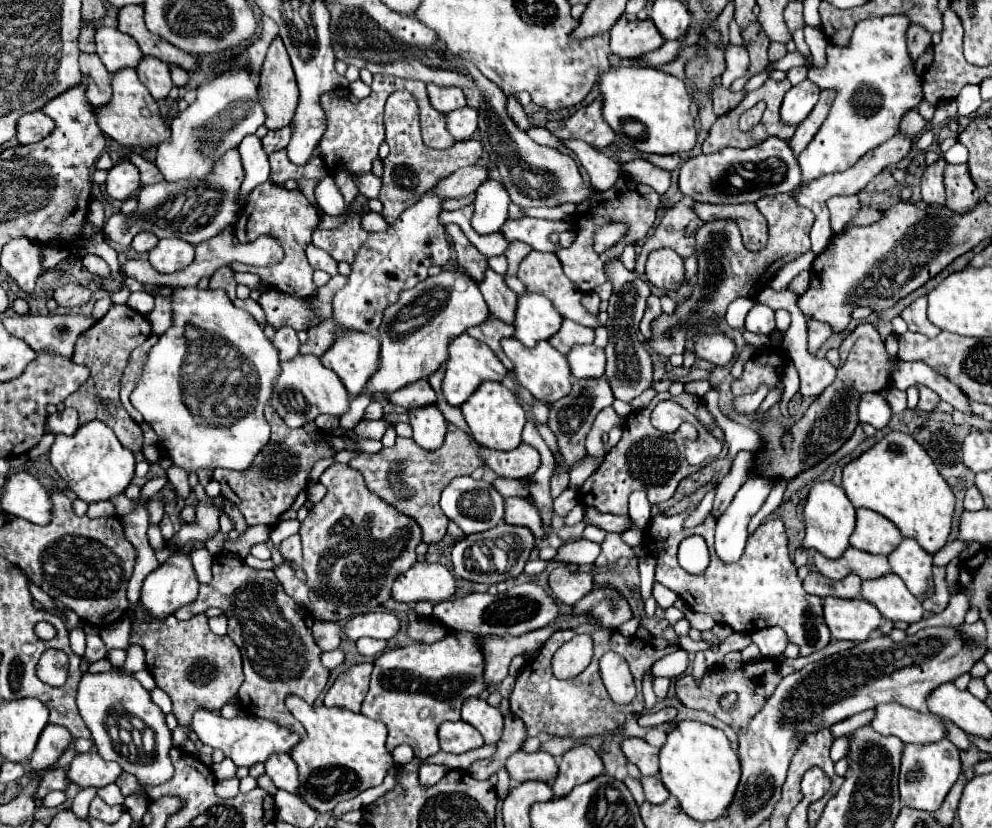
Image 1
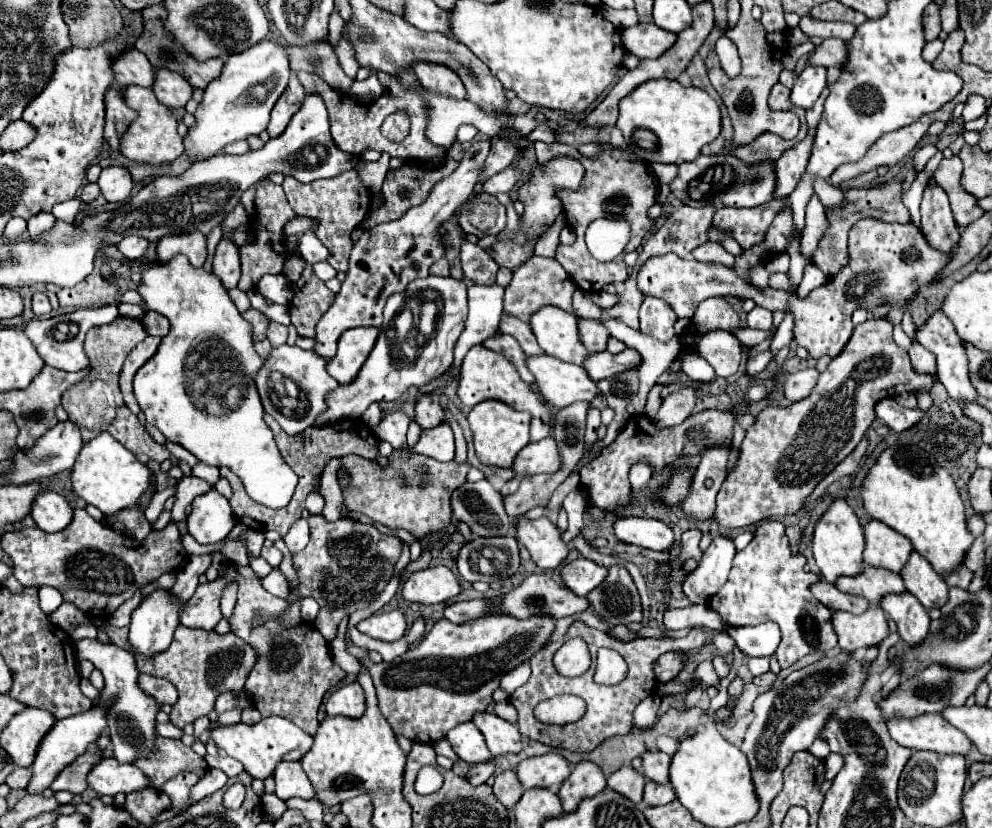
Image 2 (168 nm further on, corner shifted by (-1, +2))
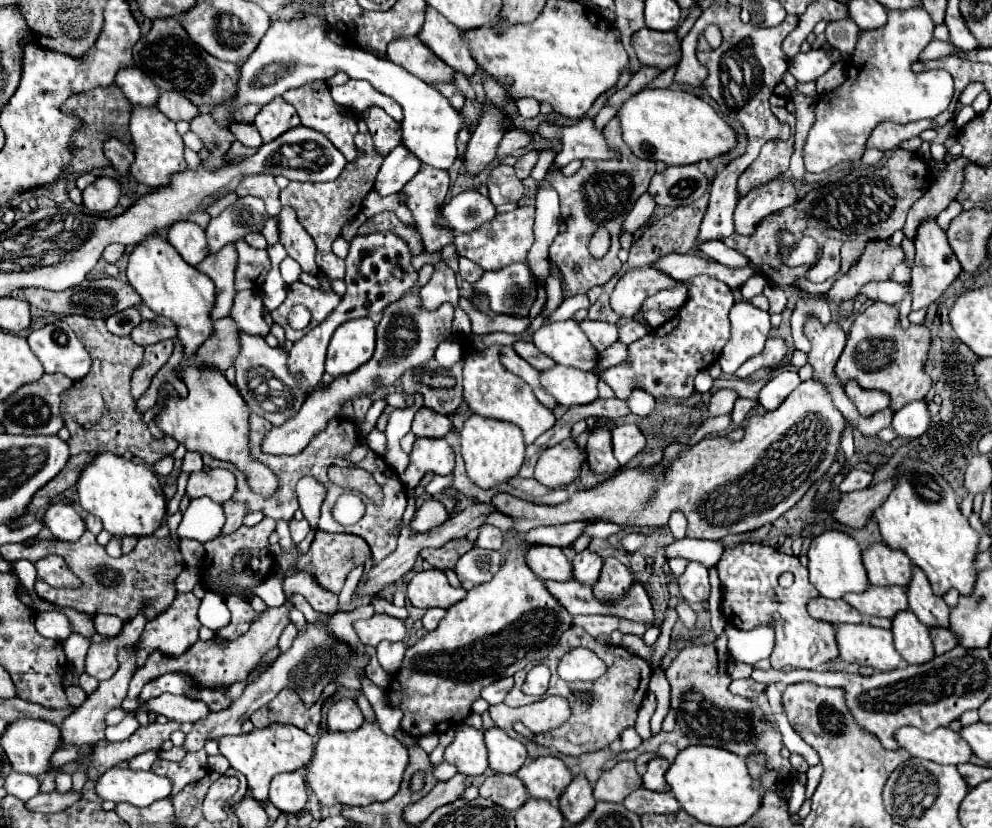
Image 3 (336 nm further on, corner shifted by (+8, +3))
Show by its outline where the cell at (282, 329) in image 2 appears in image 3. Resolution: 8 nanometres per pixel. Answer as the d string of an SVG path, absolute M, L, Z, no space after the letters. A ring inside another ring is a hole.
M241 290L235 296L233 308L229 312L229 316L237 322L237 326L247 332L247 334L259 334L259 336L267 336L269 334L269 326L261 314L263 310L263 302L261 296L253 290Z

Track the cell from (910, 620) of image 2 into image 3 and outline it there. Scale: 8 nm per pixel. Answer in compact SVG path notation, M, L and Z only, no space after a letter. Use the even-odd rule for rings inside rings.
M911 610L899 612L893 620L893 634L895 634L895 648L903 656L907 664L925 664L933 660L933 644L929 636L929 628L923 628Z

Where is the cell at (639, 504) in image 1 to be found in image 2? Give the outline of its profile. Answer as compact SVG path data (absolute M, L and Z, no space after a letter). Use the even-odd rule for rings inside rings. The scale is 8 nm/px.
M640 461L640 465L634 465L634 467L632 467L632 473L630 473L632 491L634 491L636 495L640 495L642 491L646 491L650 477L652 477L652 471L648 469L648 463L646 463L646 461Z

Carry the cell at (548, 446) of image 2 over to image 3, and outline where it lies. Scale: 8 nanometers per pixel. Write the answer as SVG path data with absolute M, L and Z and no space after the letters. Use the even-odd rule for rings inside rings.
M569 438L541 454L535 466L535 480L547 488L563 488L579 478L585 464L587 452L579 448L575 438Z

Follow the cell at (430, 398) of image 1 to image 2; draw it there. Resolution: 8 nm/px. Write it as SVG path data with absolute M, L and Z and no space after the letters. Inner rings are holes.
M420 393L416 407L414 407L414 421L424 427L436 427L444 421L444 409L440 405L440 399L436 393Z

